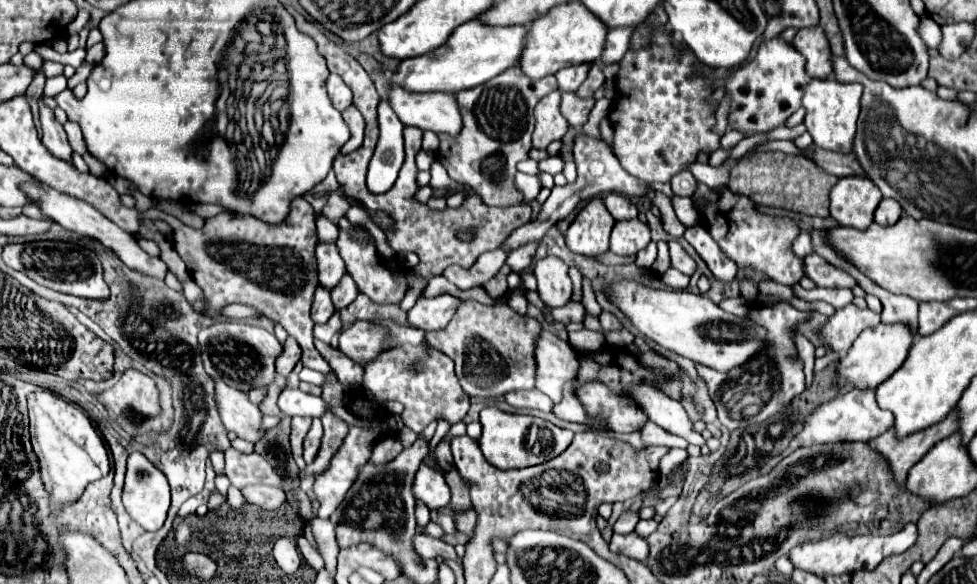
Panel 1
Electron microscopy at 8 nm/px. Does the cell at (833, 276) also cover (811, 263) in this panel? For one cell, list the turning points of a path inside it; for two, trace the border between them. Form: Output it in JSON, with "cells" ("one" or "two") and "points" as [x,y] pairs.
{"cells":"one","points":[[813,273]]}

